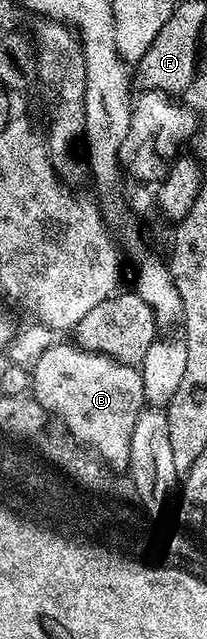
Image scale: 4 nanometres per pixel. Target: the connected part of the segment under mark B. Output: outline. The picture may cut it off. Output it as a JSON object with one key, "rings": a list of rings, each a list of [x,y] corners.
{"rings":[[[56,342],[45,350],[37,364],[30,369],[30,395],[39,400],[44,410],[55,416],[71,431],[72,441],[86,446],[94,452],[108,469],[126,469],[130,462],[130,439],[137,423],[139,413],[145,408],[142,390],[142,374],[133,364],[122,364],[104,352],[90,352],[80,348],[78,343],[62,344]]]}

